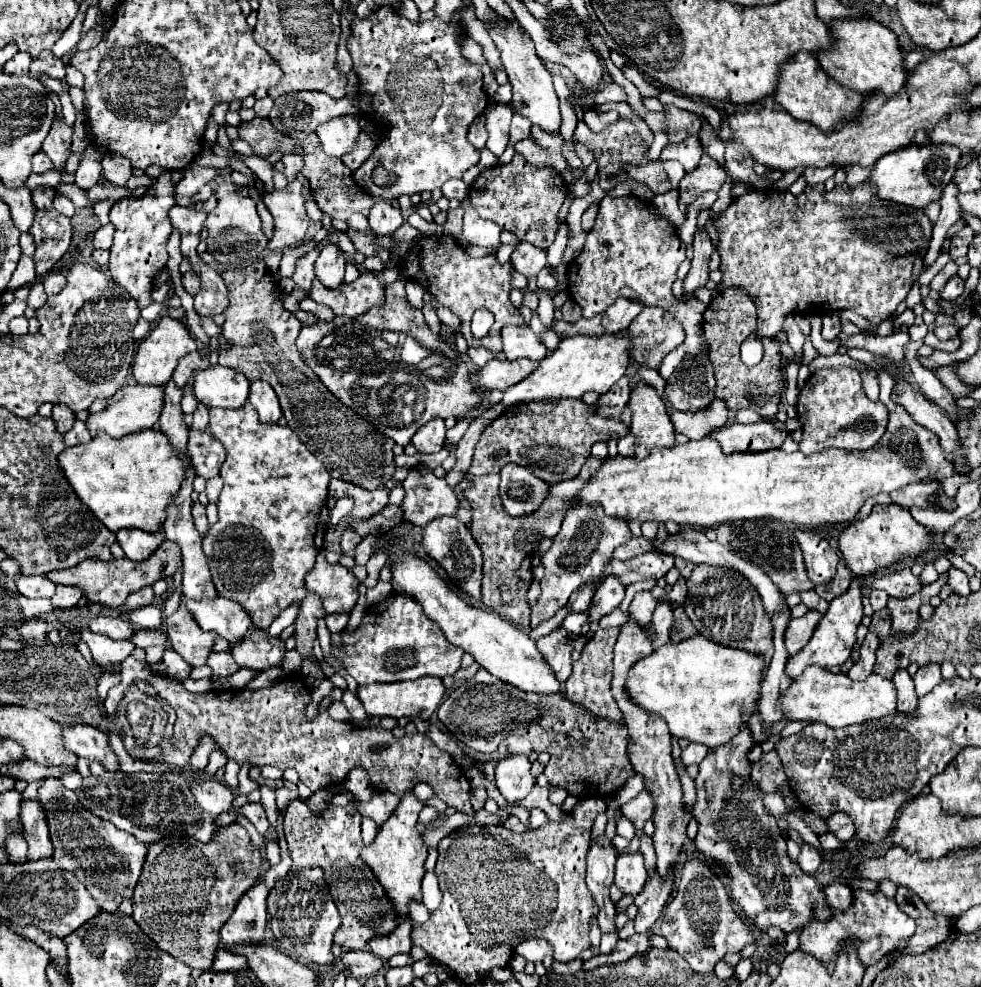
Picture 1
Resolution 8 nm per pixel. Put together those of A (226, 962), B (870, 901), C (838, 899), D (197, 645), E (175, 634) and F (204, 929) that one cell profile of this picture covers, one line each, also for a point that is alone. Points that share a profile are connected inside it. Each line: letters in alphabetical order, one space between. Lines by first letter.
A
B
C
D E
F

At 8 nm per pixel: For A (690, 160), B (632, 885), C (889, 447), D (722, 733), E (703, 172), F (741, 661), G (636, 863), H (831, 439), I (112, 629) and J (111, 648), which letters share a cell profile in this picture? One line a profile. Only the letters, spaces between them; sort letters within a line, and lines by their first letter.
A
B G
C
D F
E
H
I
J

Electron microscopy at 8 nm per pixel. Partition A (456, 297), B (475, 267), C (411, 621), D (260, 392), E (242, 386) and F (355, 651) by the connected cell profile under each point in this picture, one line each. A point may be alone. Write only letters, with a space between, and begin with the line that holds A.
A B
C F
D
E

